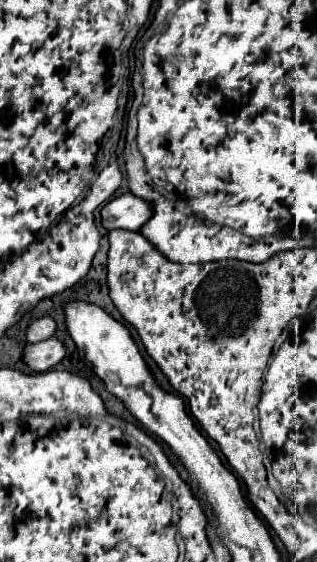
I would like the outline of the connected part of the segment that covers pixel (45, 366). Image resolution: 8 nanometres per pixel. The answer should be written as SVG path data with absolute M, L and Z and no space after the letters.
M57 338L27 344L23 348L23 362L35 372L47 372L61 362L65 356L65 346Z

